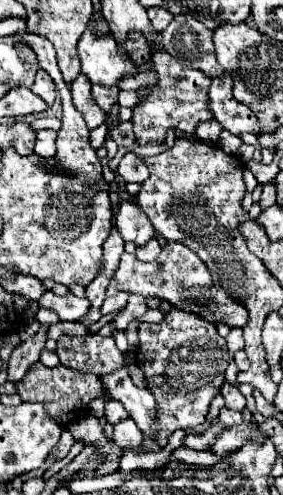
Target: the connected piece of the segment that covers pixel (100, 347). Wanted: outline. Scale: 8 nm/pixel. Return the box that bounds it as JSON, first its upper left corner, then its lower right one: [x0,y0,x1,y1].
[57,334,125,374]

